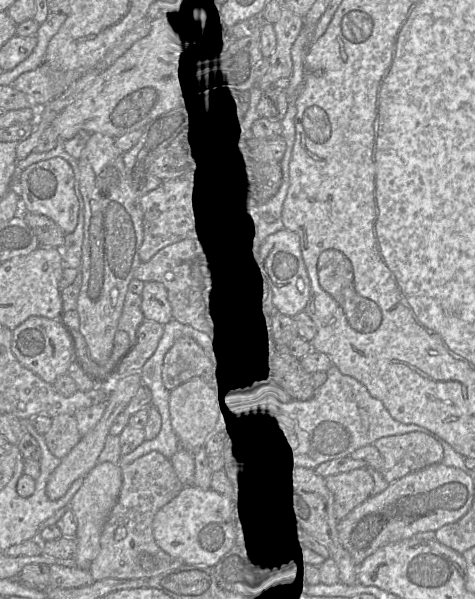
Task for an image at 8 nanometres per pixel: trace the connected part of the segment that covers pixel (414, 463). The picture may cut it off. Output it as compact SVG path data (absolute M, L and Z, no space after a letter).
M422 432L382 437L372 445L383 457L383 466L379 472L387 483L440 463L443 459L442 445Z

